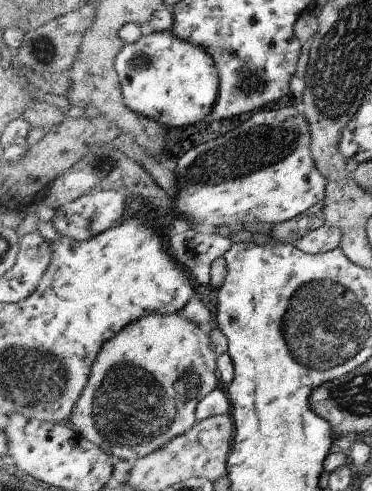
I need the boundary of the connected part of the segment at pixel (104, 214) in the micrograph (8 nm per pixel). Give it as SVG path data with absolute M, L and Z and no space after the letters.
M102 190L86 194L59 209L53 217L53 225L61 235L73 237L78 241L90 241L93 237L114 229L122 222L121 219L128 207L126 206L128 194L125 190Z

